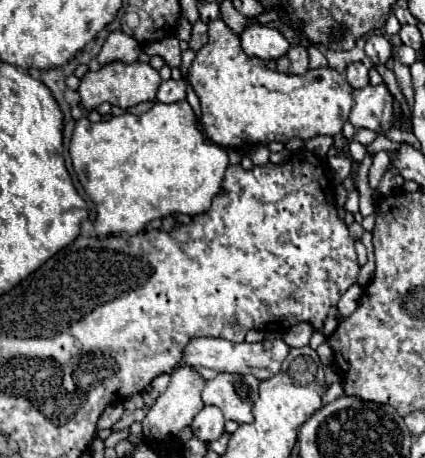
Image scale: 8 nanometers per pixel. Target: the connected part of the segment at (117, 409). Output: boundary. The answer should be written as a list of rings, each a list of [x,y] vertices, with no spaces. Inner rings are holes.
[[[111,404],[111,406],[107,406],[105,412],[101,414],[99,422],[97,422],[97,428],[99,428],[99,430],[103,430],[103,428],[111,428],[115,422],[121,420],[123,414],[125,414],[123,404]]]

